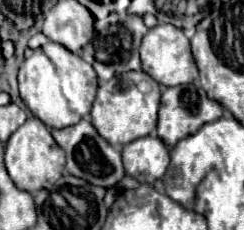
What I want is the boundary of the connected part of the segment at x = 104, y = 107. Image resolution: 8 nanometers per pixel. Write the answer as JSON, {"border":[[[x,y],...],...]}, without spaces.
{"border":[[[133,71],[113,77],[107,83],[101,83],[93,109],[91,109],[91,123],[97,127],[97,133],[109,141],[111,145],[127,145],[139,137],[151,135],[157,127],[157,111],[159,111],[159,83],[153,81],[149,75],[143,73],[143,89],[137,83],[137,77]]]}

